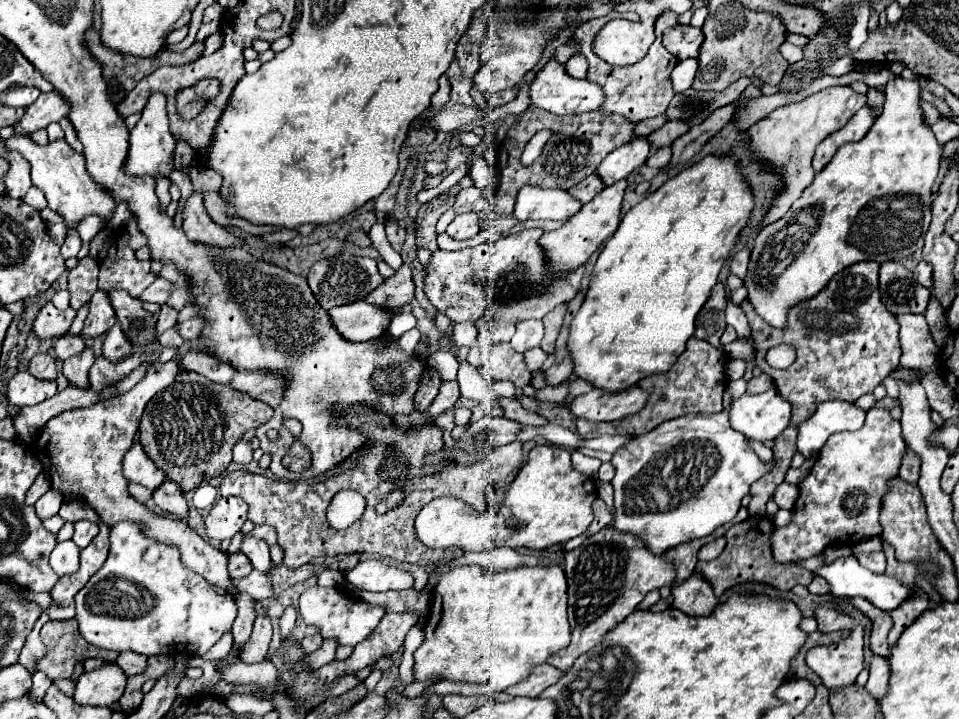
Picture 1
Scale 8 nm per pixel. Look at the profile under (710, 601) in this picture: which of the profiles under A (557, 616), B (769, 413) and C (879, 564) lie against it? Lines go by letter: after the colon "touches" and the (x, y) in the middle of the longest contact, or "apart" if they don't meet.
A: apart
B: apart
C: apart

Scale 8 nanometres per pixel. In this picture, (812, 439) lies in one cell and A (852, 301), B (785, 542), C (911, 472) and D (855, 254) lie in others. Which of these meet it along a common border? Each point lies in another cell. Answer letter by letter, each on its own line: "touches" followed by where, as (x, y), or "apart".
A: touches (815, 411)
B: touches (844, 431)
C: apart
D: apart

